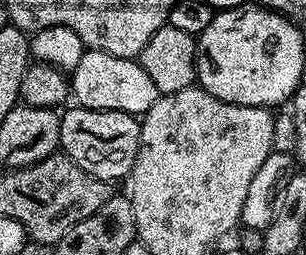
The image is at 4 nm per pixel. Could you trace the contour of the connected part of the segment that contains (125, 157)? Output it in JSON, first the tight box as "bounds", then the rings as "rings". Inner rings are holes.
{"bounds":[60,107,140,183],"rings":[[[68,107],[63,110],[60,119],[60,149],[82,171],[94,175],[98,179],[115,183],[116,180],[127,178],[132,171],[132,164],[138,155],[140,146],[140,121],[131,113],[122,111],[98,111],[97,109],[81,109],[79,107]]]}

